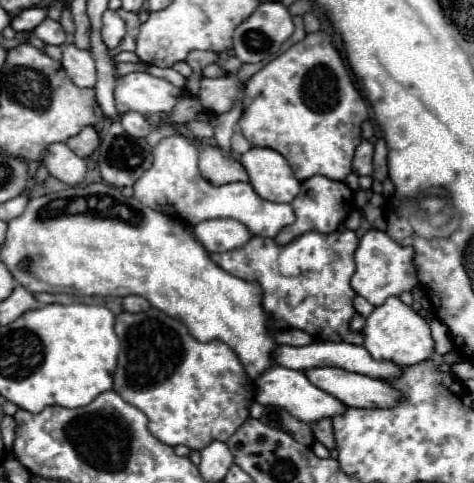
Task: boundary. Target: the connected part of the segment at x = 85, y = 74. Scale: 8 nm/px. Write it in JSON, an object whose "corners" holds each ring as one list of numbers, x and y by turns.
{"corners":[[62,45,62,67,80,89,96,87,96,67,90,51,80,51,74,45]]}

